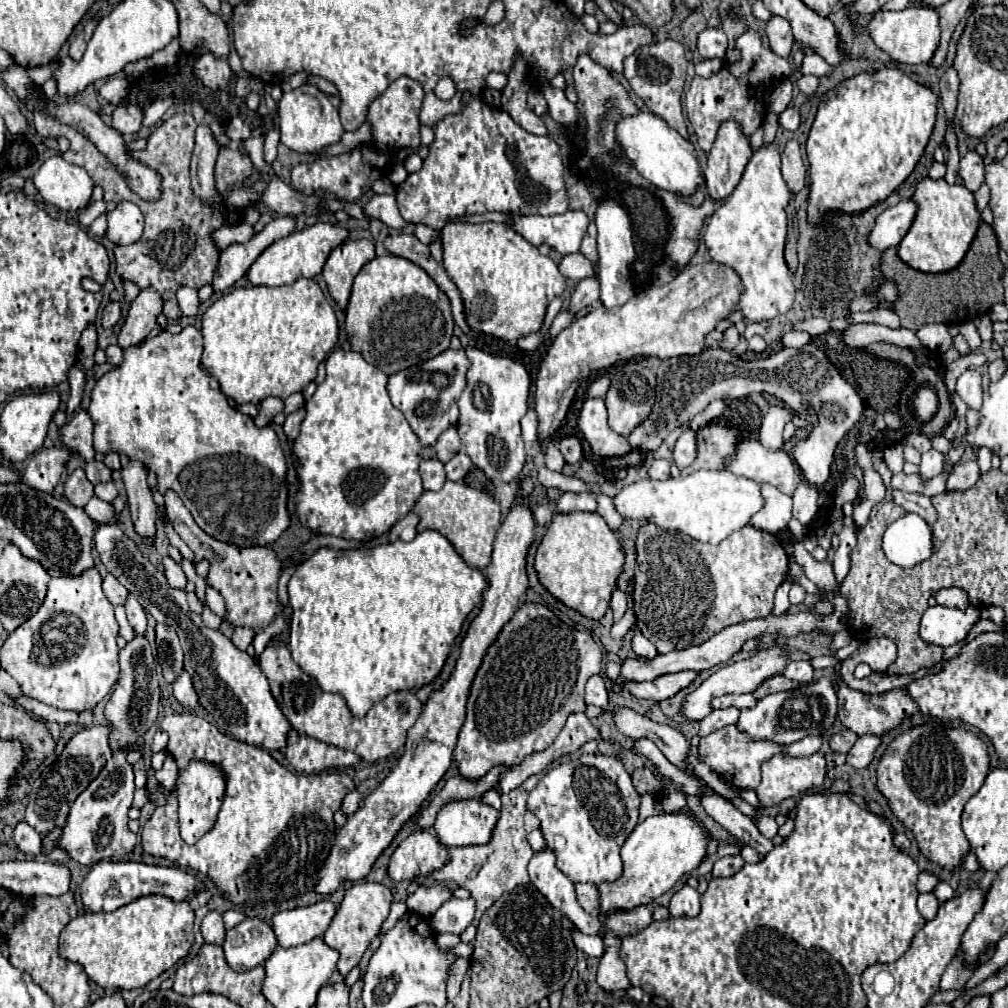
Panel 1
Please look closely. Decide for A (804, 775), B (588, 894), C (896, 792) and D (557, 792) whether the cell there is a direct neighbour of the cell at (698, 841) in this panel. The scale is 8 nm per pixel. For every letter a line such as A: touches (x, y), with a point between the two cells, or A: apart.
A: apart
B: touches (598, 902)
C: apart
D: touches (620, 858)

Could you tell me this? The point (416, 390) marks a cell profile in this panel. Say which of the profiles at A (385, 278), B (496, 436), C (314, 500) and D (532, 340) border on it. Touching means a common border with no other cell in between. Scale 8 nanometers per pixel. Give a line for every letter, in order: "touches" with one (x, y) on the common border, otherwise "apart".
A: touches (419, 363)
B: touches (464, 386)
C: touches (402, 414)
D: apart

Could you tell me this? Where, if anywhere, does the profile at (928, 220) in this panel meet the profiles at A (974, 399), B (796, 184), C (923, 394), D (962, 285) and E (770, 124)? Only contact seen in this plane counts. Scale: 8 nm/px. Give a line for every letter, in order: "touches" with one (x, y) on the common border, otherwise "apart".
A: apart
B: apart
C: apart
D: touches (945, 271)
E: apart

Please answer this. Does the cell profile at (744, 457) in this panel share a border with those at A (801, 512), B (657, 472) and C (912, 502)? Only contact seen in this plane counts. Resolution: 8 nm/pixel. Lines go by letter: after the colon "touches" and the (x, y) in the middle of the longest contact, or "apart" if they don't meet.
A: touches (795, 486)
B: apart
C: apart

